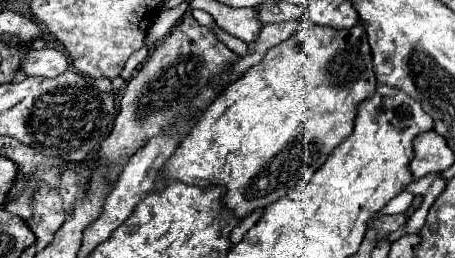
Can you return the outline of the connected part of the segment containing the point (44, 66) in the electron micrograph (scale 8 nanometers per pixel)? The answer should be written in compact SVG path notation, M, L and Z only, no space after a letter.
M44 48L44 50L32 50L28 52L24 60L24 70L28 76L46 76L56 78L64 70L68 70L70 62L64 54L60 54L56 48Z

